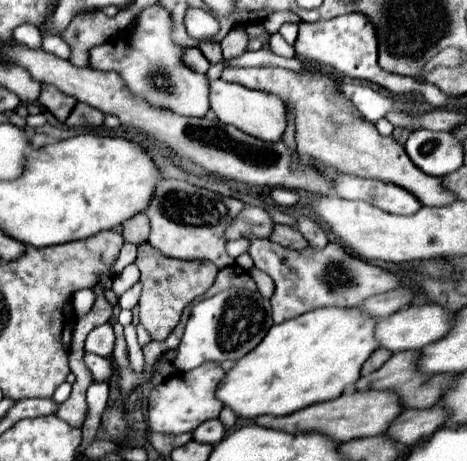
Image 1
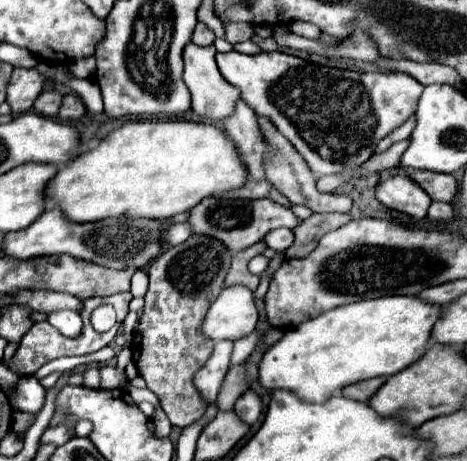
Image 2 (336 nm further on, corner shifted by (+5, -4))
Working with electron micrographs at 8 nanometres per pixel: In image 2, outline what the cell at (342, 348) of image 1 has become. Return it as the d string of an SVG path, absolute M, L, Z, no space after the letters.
M385 296L375 300L361 300L355 304L339 306L335 310L323 312L317 318L311 318L291 330L273 344L261 364L259 364L259 380L263 388L269 390L289 390L307 402L325 402L331 394L347 384L355 384L375 376L393 376L419 360L429 344L433 324L441 318L441 306L427 304L417 296Z

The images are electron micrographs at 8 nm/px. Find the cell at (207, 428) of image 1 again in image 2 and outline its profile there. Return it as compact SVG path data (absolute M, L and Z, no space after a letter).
M247 390L237 402L235 402L235 412L239 414L239 418L247 424L253 424L259 420L261 416L261 410L263 410L263 402L261 402L261 396L255 392L255 390Z

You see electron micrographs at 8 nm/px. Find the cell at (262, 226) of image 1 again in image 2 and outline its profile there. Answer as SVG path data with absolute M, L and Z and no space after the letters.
M277 228L277 230L273 230L273 232L269 232L267 236L265 236L265 242L267 242L267 246L269 248L273 248L273 250L277 250L277 252L285 252L291 244L293 244L293 232L291 230L287 230L287 228Z

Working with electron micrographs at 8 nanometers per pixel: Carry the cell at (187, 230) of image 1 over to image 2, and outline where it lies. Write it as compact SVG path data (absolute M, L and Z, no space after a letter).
M215 196L205 198L203 202L199 202L189 216L189 224L193 226L193 234L207 234L213 236L217 240L221 240L231 252L239 252L259 240L263 240L263 236L275 228L297 228L299 226L299 218L293 214L291 208L285 208L281 204L275 204L267 198L263 200L255 200L255 202L239 202L239 206L235 202L227 202L227 200L219 200Z

